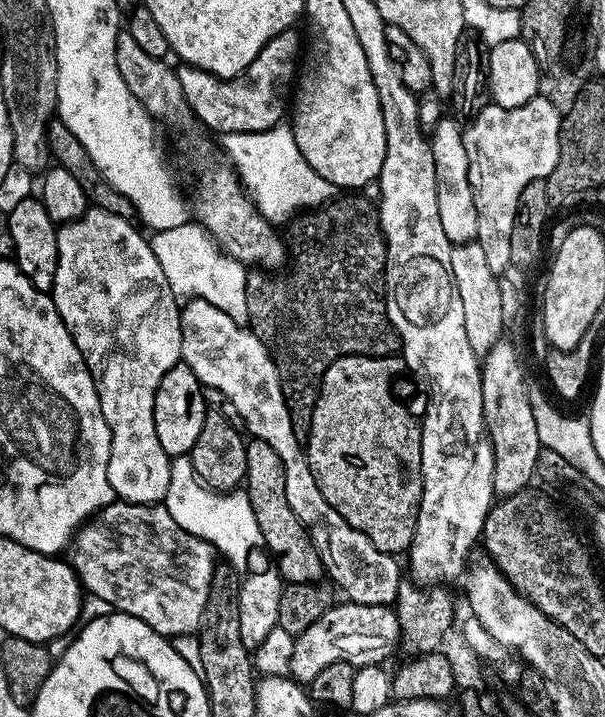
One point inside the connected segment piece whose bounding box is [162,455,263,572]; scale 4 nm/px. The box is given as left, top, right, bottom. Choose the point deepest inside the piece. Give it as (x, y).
(226, 520)

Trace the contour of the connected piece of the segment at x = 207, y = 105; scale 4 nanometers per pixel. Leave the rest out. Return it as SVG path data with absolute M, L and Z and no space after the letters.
M290 27L282 34L270 38L270 42L266 42L266 46L262 46L258 58L254 58L254 62L250 62L250 66L246 66L244 72L239 72L231 80L222 80L219 76L210 74L206 70L195 68L193 64L181 63L176 68L178 82L182 82L182 94L197 121L205 129L213 128L214 131L220 132L219 134L261 132L262 130L270 130L281 123L290 108L290 97L294 92L294 81L298 76L298 61L302 56L302 36L301 33L299 36L296 31L295 27Z

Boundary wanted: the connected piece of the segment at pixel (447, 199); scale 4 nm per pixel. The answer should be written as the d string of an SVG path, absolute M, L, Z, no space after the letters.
M451 119L440 120L438 126L430 133L438 194L438 219L442 222L442 230L452 245L470 244L476 239L478 210L474 206L474 194L468 177L464 128L455 119Z

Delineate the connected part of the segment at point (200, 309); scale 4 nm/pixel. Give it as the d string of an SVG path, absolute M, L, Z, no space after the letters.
M189 299L181 307L180 325L182 363L194 370L201 384L217 387L222 394L226 394L226 398L234 402L234 407L241 414L245 429L252 431L255 439L274 446L278 458L282 458L286 474L286 502L290 502L290 510L294 510L316 543L327 579L337 589L340 587L351 603L395 605L402 579L400 568L396 565L397 557L378 550L374 542L366 538L366 534L354 530L354 526L350 526L346 518L342 518L342 514L338 514L338 510L334 510L334 506L322 498L322 490L318 490L305 445L294 434L292 419L282 398L278 370L266 346L252 333L251 328L234 322L230 314L222 314L218 306L210 306L210 302L205 300Z

